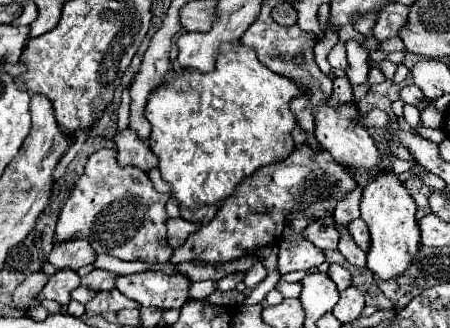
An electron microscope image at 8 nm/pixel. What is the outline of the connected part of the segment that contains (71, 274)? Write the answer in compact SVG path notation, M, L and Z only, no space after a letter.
M61 269L57 271L49 283L43 287L43 291L37 295L39 299L53 299L57 303L61 303L61 307L65 309L71 301L71 291L81 283L79 275L71 269Z

